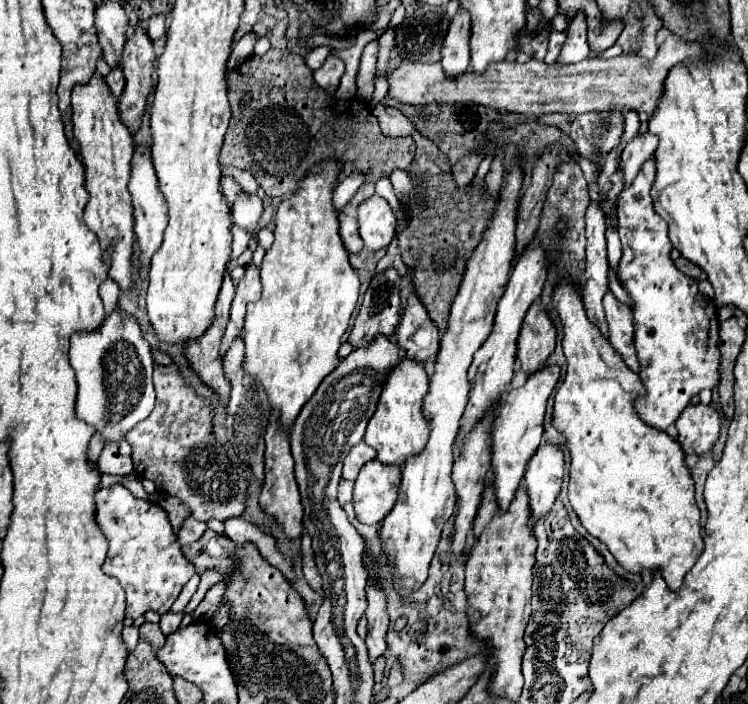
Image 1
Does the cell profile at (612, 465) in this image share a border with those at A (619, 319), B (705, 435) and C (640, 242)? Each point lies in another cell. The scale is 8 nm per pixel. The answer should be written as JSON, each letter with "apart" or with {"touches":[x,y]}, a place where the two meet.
{"A":{"touches":[621,357]},"B":{"touches":[680,446]},"C":{"touches":[636,410]}}

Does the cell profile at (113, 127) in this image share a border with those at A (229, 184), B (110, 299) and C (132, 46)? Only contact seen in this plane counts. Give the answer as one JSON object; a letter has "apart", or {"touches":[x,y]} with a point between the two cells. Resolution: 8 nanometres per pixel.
{"A":"apart","B":{"touches":[115,282]},"C":{"touches":[121,119]}}

